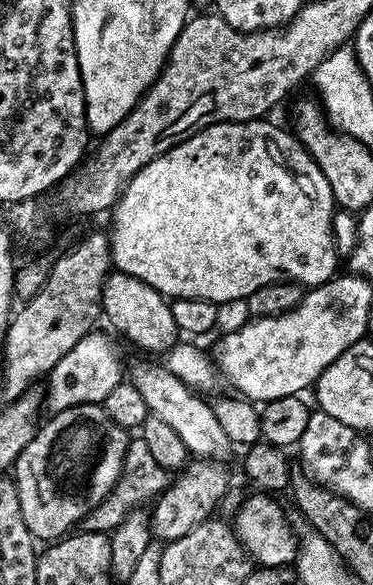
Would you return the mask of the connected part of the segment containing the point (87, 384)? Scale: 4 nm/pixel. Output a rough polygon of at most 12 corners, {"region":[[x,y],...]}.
{"region":[[86,334],[50,369],[47,411],[105,403],[123,381],[117,344]]}

